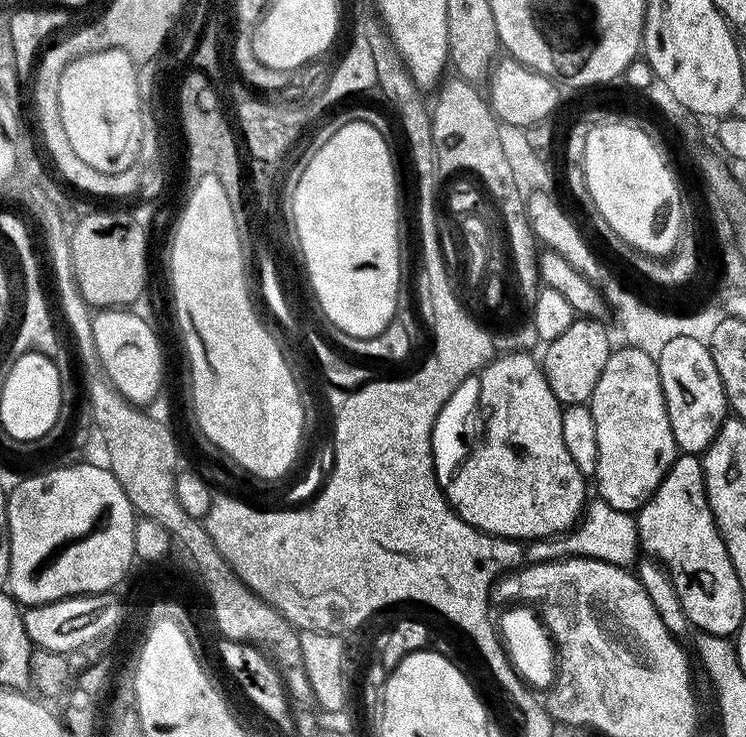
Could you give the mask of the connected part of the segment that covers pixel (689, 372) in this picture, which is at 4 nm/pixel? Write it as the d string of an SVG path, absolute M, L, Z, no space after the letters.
M673 338L665 343L656 365L677 449L684 454L703 454L730 412L709 345L693 338Z

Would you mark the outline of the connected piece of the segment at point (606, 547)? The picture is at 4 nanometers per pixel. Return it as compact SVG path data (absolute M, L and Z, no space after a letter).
M589 499L580 523L570 532L559 536L546 536L543 540L531 541L524 549L524 559L528 564L546 564L549 560L559 560L569 556L585 556L595 560L605 560L620 568L635 565L641 551L636 518L633 513L614 510L605 500Z

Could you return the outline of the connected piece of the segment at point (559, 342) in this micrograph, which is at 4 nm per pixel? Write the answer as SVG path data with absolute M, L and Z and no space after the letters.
M591 318L573 319L572 324L562 330L562 334L558 334L558 338L547 341L545 348L548 349L542 355L542 367L554 398L558 398L562 406L588 404L594 394L594 386L598 386L598 378L602 378L602 370L612 353L607 327L601 321Z

